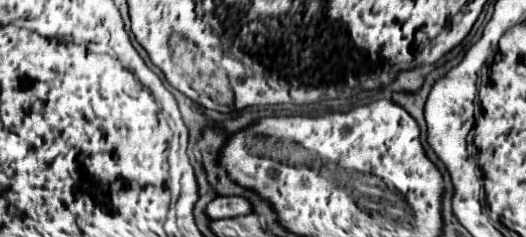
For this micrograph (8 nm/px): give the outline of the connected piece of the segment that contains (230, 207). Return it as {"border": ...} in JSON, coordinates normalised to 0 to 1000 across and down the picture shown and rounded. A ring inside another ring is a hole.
{"border":[[[413,831],[397,857],[394,907],[401,924],[428,924],[428,916],[454,916],[481,890],[481,857],[470,831]]]}

